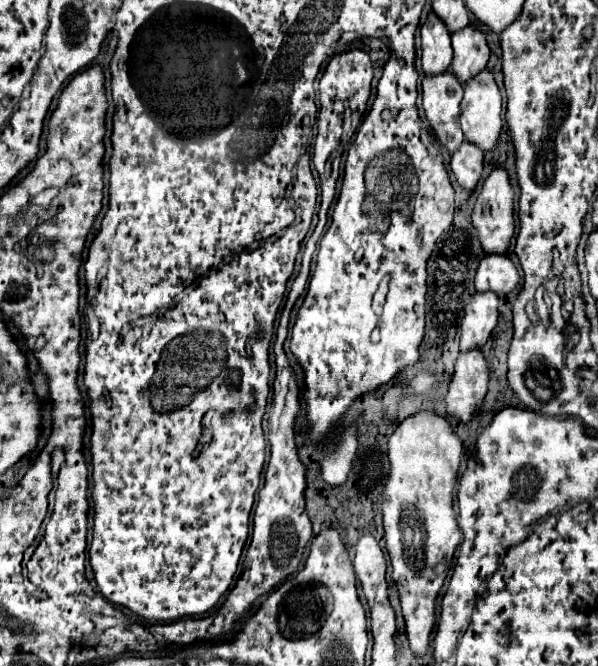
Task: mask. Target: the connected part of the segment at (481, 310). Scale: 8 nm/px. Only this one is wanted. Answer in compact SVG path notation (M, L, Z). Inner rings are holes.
M478 292L470 298L460 324L460 350L484 346L498 320L498 304L494 292Z

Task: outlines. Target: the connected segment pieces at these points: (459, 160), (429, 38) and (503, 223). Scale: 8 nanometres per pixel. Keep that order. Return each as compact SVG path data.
M464 140L464 144L452 152L450 168L464 190L474 192L482 176L482 158L484 158L484 152L474 142L468 142L468 140Z
M430 12L420 28L422 32L422 68L426 74L440 74L448 70L452 62L450 32L444 22Z
M494 168L492 174L484 180L482 190L478 194L474 212L472 212L472 224L478 230L480 242L486 252L500 252L506 254L512 234L514 234L514 188L510 184L508 172L504 168Z

